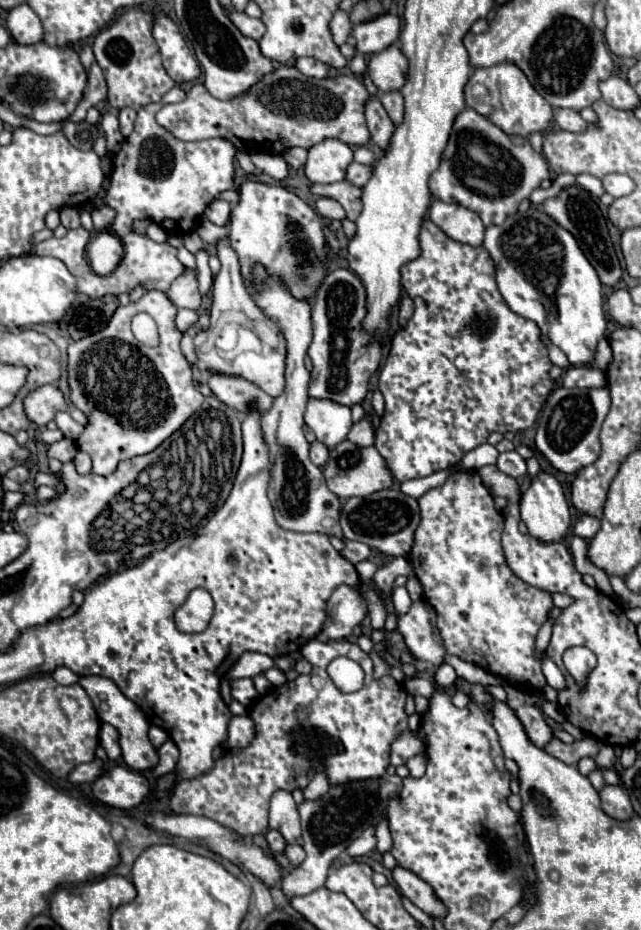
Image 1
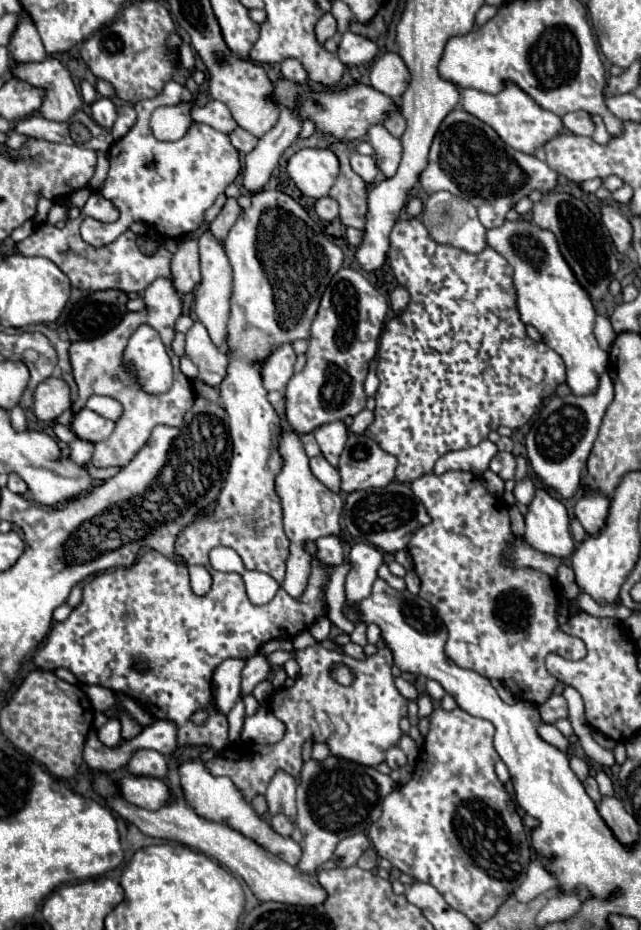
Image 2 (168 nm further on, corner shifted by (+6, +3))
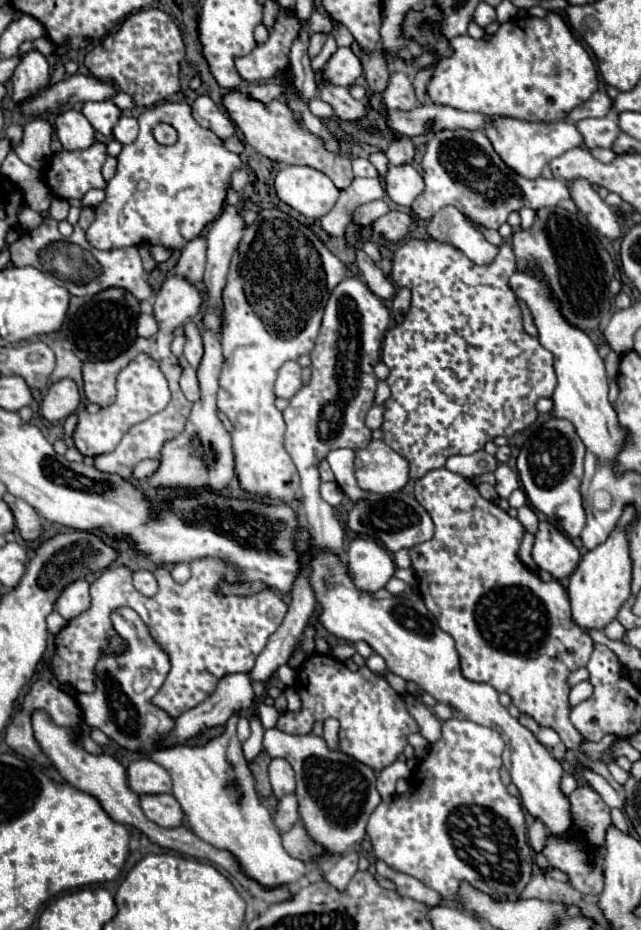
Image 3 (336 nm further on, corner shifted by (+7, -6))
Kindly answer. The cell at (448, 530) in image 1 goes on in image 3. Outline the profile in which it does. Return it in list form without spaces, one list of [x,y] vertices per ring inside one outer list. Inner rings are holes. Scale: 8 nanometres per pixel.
[[[442,467],[418,479],[414,495],[430,513],[436,531],[430,541],[410,549],[412,569],[416,571],[418,589],[428,611],[436,617],[440,629],[456,641],[462,675],[470,681],[488,683],[498,693],[508,693],[520,713],[530,715],[540,727],[554,729],[566,749],[582,753],[584,737],[570,723],[570,685],[566,679],[576,669],[586,667],[594,641],[572,621],[566,589],[558,581],[544,583],[536,573],[522,565],[518,547],[526,529],[518,519],[510,517],[492,501],[486,501],[470,479]]]

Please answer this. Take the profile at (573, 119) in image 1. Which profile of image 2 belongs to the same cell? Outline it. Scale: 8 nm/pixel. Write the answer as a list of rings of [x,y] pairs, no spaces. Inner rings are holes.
[[[583,110],[565,114],[561,120],[563,120],[563,126],[573,134],[579,134],[579,136],[591,136],[593,134],[593,122],[591,122],[589,114]]]

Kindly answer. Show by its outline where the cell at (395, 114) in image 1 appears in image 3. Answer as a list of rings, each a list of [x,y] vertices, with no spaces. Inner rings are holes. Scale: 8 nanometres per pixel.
[[[406,137],[394,139],[392,145],[386,151],[386,157],[390,159],[392,165],[408,165],[408,163],[412,163],[412,159],[414,159],[414,145],[412,145],[412,141],[406,139]]]

